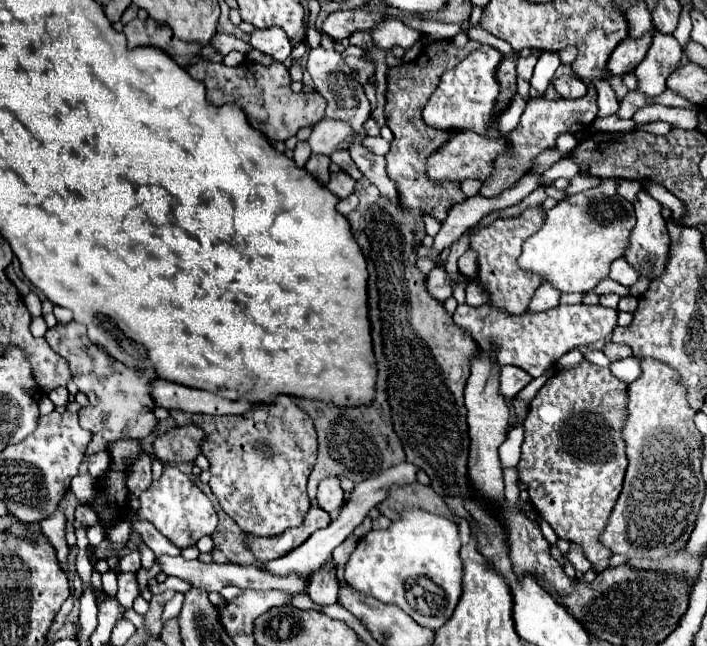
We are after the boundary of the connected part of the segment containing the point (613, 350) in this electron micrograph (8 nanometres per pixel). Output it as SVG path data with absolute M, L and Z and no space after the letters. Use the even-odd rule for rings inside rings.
M607 343L603 347L603 353L611 359L611 361L619 361L619 359L625 359L625 357L631 357L633 351L629 345L619 345L619 343Z

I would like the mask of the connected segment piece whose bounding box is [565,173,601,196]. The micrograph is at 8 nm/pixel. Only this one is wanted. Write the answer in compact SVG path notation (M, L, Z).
M579 173L574 176L568 188L565 190L567 196L576 194L581 191L585 191L594 187L597 187L601 179L589 174Z

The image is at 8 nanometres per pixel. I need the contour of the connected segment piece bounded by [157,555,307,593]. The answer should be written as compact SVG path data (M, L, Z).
M157 555L157 565L161 567L161 571L165 575L173 575L179 577L183 581L187 581L191 587L203 589L203 591L215 591L219 593L225 585L237 585L243 589L281 589L281 591L289 591L289 593L297 593L303 591L307 587L307 577L301 579L299 575L285 575L285 577L277 577L277 575L265 575L265 571L261 571L255 565L235 565L235 563L201 563L201 561L187 561L181 555L177 557L169 557L169 555Z

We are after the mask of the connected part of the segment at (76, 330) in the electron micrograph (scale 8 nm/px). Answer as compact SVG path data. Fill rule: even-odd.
M75 321L67 325L57 323L57 327L45 333L45 339L51 345L51 349L69 363L73 383L79 387L79 391L83 391L89 397L87 407L79 411L81 427L93 433L93 439L87 447L87 457L105 451L117 439L141 439L155 429L157 425L157 419L153 415L155 405L147 389L147 381L157 377L155 371L129 369L123 363L117 363L105 351L93 347L93 343L89 343L87 339L85 327Z

